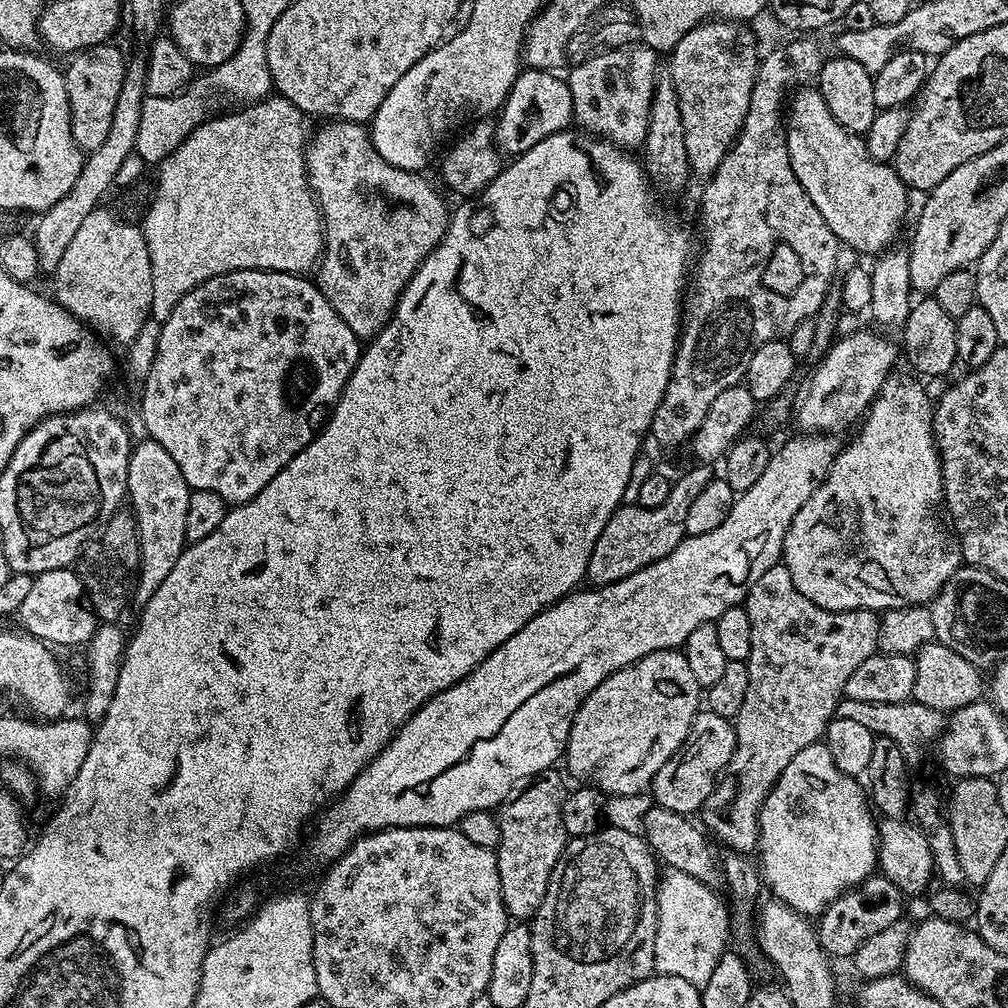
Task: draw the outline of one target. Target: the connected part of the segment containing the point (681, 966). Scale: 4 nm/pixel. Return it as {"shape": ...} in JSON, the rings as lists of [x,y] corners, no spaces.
{"shape":[[[665,867],[659,875],[656,890],[656,930],[654,970],[659,975],[685,978],[702,989],[710,980],[718,959],[727,951],[731,916],[727,903],[715,889],[706,887],[682,870]]]}

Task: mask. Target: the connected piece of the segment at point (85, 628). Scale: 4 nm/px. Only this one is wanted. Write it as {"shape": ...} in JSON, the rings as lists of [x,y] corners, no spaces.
{"shape":[[[71,567],[46,570],[32,577],[28,597],[18,613],[23,631],[37,636],[49,646],[56,644],[84,644],[96,632],[97,617],[86,603],[83,579],[72,573]]]}

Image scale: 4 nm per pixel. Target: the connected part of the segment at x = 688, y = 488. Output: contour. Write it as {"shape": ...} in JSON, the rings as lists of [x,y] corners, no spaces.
{"shape":[[[696,466],[679,481],[673,483],[670,498],[661,508],[642,508],[639,506],[621,506],[606,522],[606,530],[598,538],[594,550],[590,554],[587,579],[593,585],[613,584],[622,578],[630,578],[638,570],[666,558],[684,541],[686,510],[690,510],[690,502],[708,485],[710,473],[707,467]]]}

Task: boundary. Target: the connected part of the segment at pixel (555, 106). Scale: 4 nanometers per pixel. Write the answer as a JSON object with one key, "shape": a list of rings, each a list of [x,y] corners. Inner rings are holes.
{"shape":[[[528,68],[521,71],[510,94],[504,100],[504,107],[498,113],[494,124],[496,147],[501,153],[515,158],[521,156],[530,146],[538,146],[542,138],[550,138],[555,132],[563,132],[573,123],[572,99],[567,79],[560,80],[555,71]]]}

